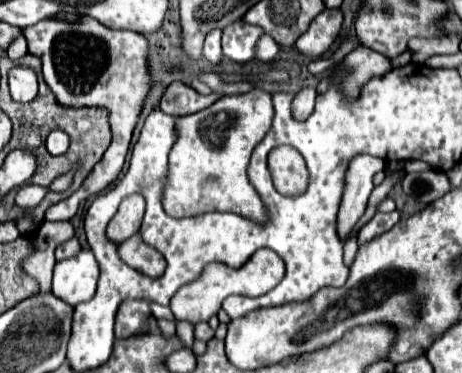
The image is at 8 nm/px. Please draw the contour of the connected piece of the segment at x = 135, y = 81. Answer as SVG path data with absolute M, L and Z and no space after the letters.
M49 17L49 19L39 21L37 25L25 27L25 29L23 29L23 35L25 35L25 39L27 39L29 53L41 57L41 61L43 61L43 77L45 77L47 85L51 87L51 91L55 93L55 97L57 97L57 101L59 101L61 105L65 105L65 107L107 107L107 109L109 109L109 123L111 123L111 127L113 127L113 141L111 141L109 149L105 151L105 155L103 155L103 159L99 161L99 165L93 167L93 171L91 171L91 175L85 179L85 183L83 183L71 197L67 197L65 201L59 201L59 203L63 203L63 209L77 209L77 207L81 205L81 201L85 201L85 199L91 197L91 195L101 193L101 191L103 191L109 183L113 183L113 181L117 179L117 175L121 173L121 167L123 167L123 161L125 161L125 155L127 155L127 149L129 149L129 143L131 143L131 133L133 133L133 129L135 129L135 125L137 125L137 121L139 121L139 115L141 115L143 105L145 105L145 99L147 99L147 95L151 93L151 87L153 87L153 85L151 85L151 73L149 73L149 67L147 67L149 41L147 41L141 33L133 33L133 31L115 31L115 29L103 27L103 25L101 25L99 21L95 21L93 17L79 17L77 21L63 21L63 19L53 19L53 17Z

